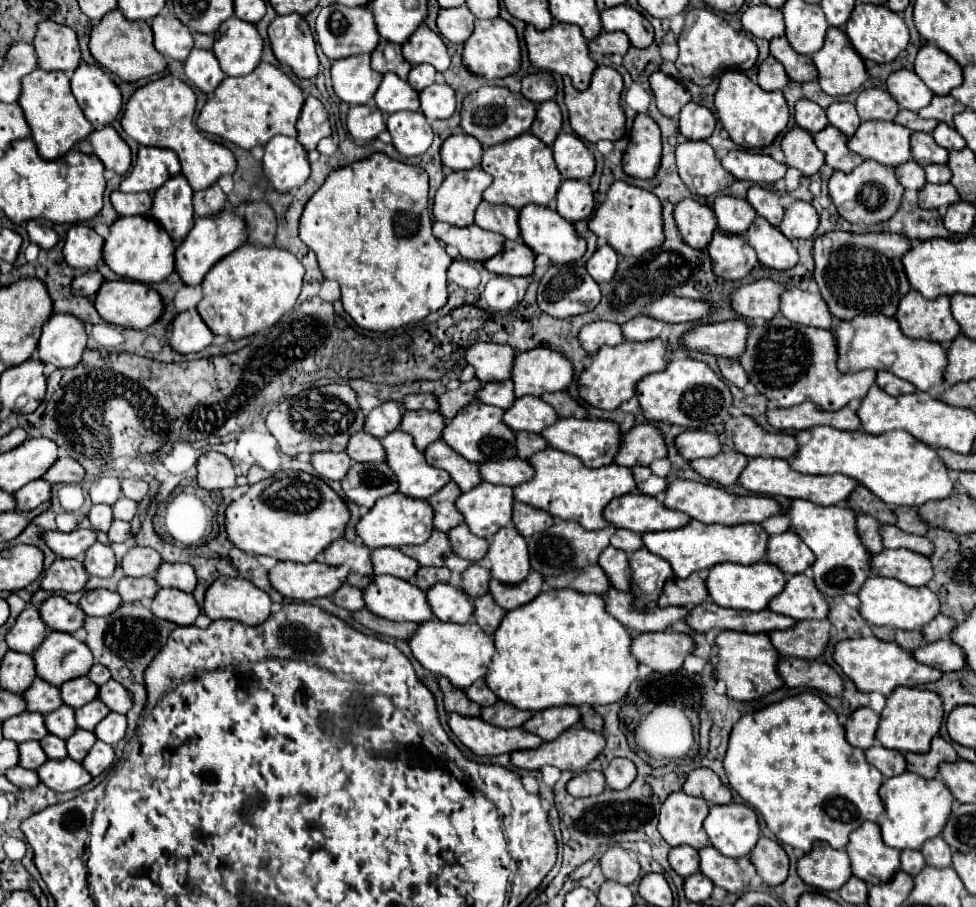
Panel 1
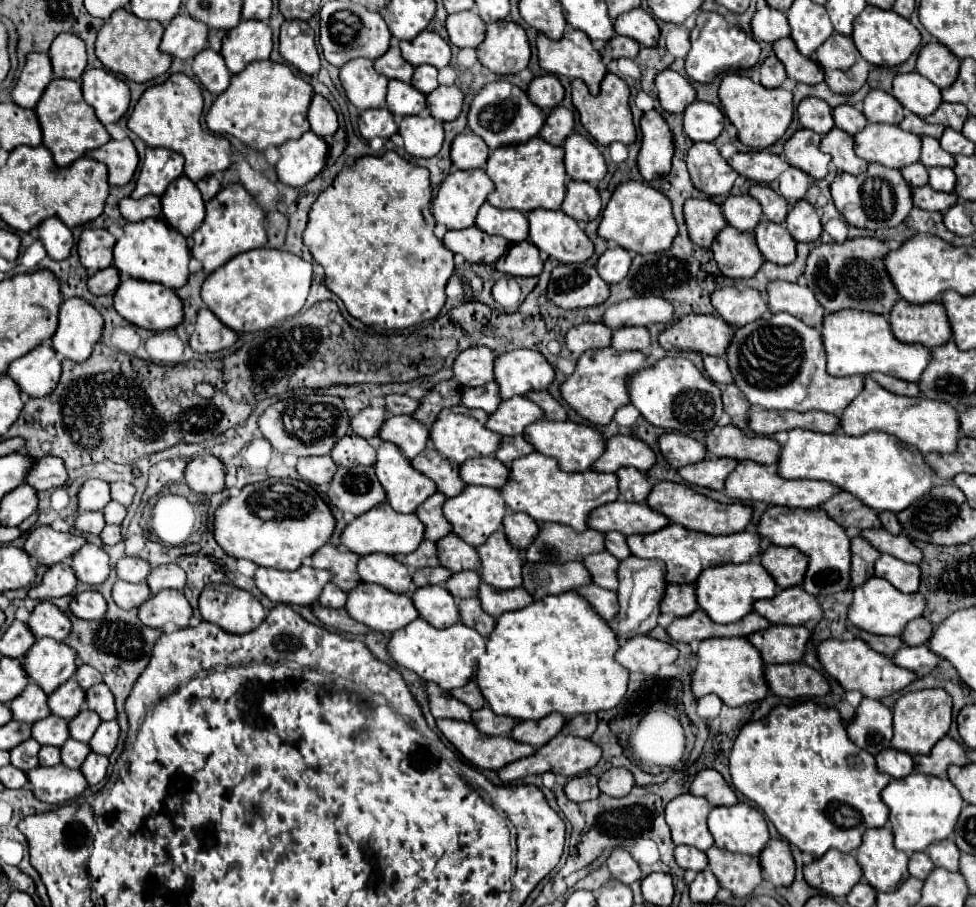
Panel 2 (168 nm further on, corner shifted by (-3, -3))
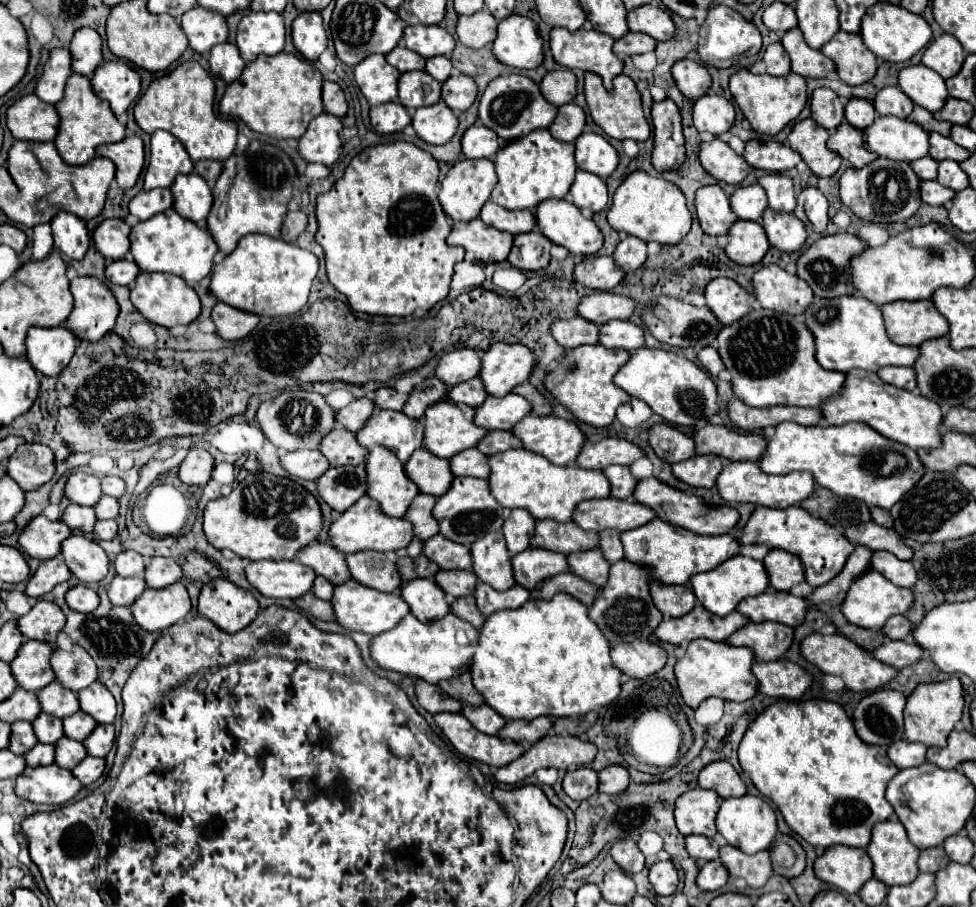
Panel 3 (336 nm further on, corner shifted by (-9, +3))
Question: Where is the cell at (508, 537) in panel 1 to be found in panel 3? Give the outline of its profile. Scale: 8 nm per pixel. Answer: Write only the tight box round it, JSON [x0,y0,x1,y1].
[470,533,514,591]

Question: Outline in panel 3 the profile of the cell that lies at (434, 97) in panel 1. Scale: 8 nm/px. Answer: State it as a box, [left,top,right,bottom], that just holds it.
[442,75,478,113]

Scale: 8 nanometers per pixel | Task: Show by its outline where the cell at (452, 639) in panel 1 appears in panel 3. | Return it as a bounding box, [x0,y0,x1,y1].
[370,613,474,683]

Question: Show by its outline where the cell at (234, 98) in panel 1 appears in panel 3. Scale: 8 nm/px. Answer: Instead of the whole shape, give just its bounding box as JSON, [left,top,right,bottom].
[220,53,324,139]

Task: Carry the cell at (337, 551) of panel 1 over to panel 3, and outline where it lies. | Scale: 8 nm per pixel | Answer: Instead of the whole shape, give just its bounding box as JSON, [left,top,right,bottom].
[296,543,350,585]

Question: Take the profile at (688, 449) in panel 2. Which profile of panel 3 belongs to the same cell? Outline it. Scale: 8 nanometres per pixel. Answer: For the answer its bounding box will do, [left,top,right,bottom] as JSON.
[648,423,696,465]

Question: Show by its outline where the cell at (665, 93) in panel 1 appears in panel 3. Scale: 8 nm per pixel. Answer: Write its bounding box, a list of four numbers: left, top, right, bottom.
[672,59,712,101]

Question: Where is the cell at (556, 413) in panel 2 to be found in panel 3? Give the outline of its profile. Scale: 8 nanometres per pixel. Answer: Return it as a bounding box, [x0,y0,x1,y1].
[512,381,552,415]

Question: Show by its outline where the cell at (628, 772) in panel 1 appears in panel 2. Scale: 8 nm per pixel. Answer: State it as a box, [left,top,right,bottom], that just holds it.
[600,767,634,797]

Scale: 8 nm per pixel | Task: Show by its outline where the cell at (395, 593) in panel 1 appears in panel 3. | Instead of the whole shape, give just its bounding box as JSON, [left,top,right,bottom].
[330,579,410,635]

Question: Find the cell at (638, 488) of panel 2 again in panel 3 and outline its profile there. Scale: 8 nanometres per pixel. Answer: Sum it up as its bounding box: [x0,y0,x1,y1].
[604,465,636,499]

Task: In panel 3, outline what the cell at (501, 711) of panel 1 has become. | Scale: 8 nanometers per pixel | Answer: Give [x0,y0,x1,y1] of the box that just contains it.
[460,705,504,735]

